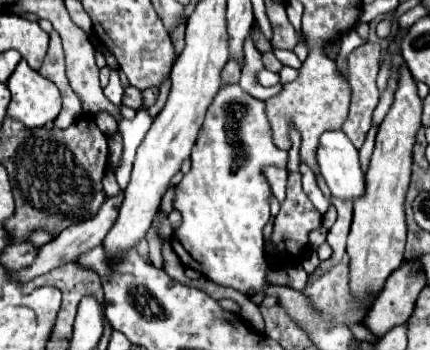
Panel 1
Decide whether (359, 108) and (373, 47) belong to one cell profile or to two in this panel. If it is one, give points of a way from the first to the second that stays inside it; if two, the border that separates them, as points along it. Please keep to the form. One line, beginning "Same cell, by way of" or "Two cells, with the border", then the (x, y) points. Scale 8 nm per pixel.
Same cell, by way of (370, 79)

